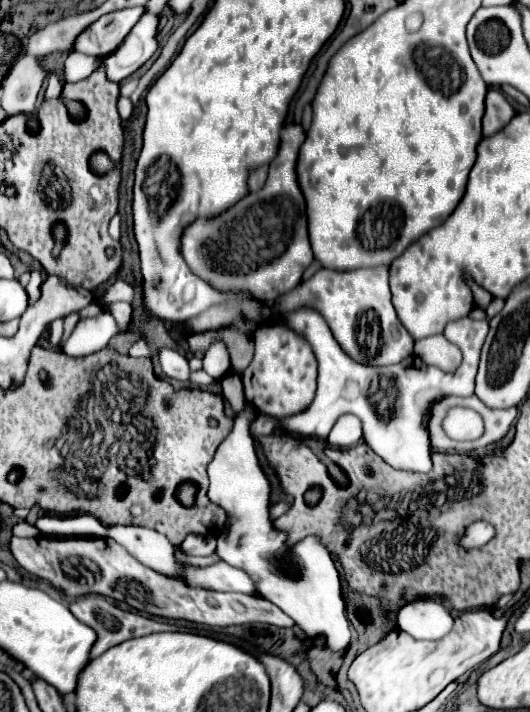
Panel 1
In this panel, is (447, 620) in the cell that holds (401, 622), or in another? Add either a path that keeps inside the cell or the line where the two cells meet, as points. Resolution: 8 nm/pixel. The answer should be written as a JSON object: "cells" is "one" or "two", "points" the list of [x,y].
{"cells":"one","points":[[424,622]]}

